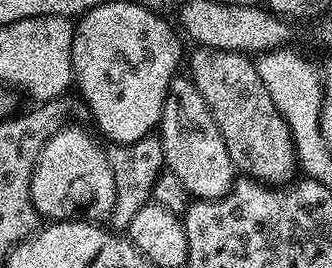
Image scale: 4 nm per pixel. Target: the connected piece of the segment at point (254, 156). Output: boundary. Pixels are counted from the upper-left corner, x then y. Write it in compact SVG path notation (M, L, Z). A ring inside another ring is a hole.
M212 46L194 47L195 51L190 51L189 62L191 58L191 71L189 77L191 82L197 88L197 92L201 92L201 100L205 100L205 104L209 108L209 112L213 116L213 120L217 124L217 128L221 132L221 136L225 140L225 148L229 152L229 160L235 165L236 171L240 175L250 176L259 182L265 182L268 186L282 186L294 179L297 174L297 163L295 161L295 145L293 144L293 136L289 132L289 124L285 124L285 120L281 116L281 112L277 112L277 104L273 104L273 96L269 96L269 88L265 88L265 84L261 84L261 76L257 72L255 62L248 55L239 53L238 50L218 50Z

